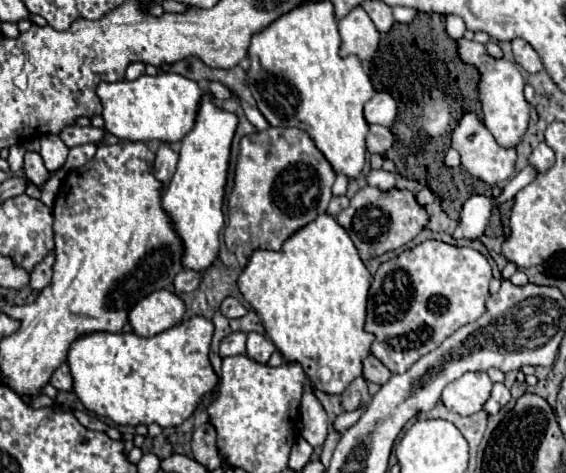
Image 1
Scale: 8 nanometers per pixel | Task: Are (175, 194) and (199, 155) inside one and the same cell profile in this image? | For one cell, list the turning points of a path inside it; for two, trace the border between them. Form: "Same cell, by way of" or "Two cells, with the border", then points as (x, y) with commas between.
Same cell, by way of (192, 175)

